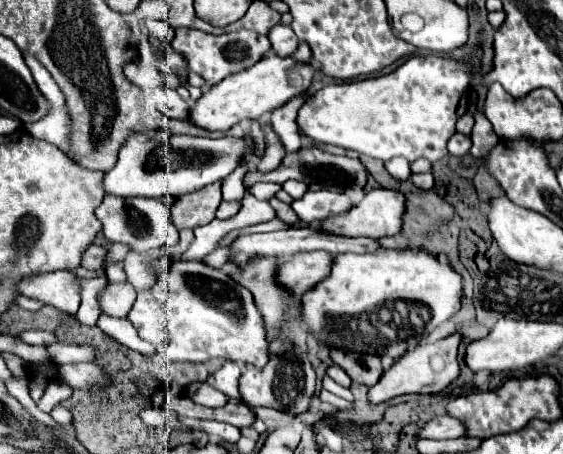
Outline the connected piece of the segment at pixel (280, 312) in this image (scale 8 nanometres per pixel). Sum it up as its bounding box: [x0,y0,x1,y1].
[235,257,315,415]

